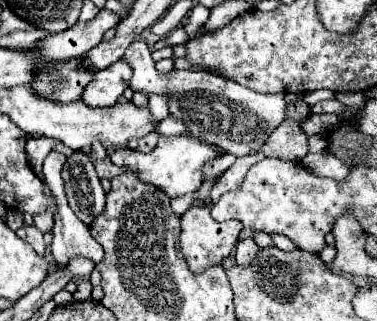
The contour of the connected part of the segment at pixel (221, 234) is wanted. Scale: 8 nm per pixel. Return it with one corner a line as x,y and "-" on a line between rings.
192,205
180,219
182,219
180,247
182,247
182,253
186,257
186,263
190,265
190,269
194,273
204,271
212,263
222,263
230,255
230,251
236,245
238,235
242,231
242,223
236,221
236,219
230,219
226,223
214,221
208,205

